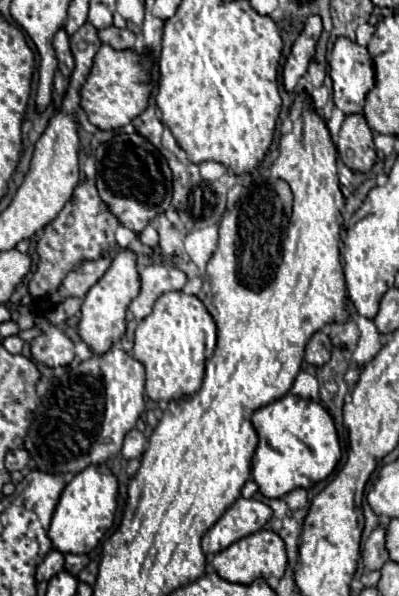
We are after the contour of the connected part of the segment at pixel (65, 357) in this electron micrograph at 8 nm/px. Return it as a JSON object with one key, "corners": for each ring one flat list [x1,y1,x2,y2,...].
{"corners":[[44,313,43,315,35,316,35,326,42,330,42,334,32,340,32,356,34,356,38,362,44,362,44,364,50,366,50,368,68,366,68,364,74,360,74,342,72,342,62,330,58,330,56,326,52,326,52,324,48,322,47,315,48,313]]}

